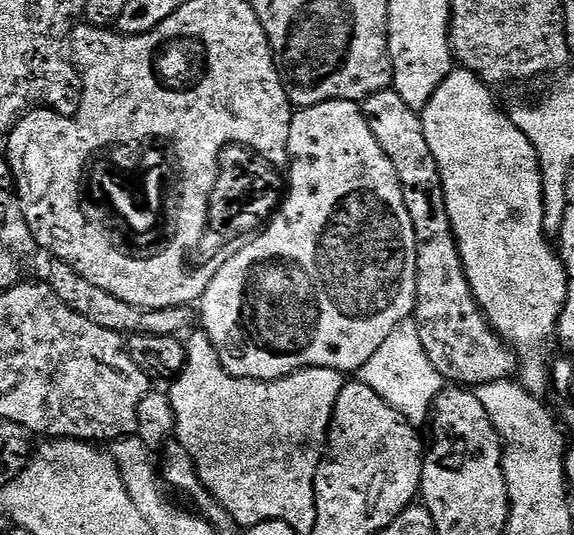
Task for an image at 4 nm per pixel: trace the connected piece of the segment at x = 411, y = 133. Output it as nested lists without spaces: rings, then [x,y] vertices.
[[[385,90],[368,96],[362,102],[364,117],[378,138],[378,146],[390,158],[398,174],[400,189],[410,210],[410,222],[414,222],[416,235],[416,311],[418,338],[422,338],[422,350],[434,362],[434,370],[445,381],[456,386],[479,386],[511,380],[517,375],[516,353],[500,339],[480,307],[476,305],[470,282],[460,261],[460,251],[452,233],[452,223],[446,210],[446,198],[442,190],[442,178],[434,154],[426,142],[422,130],[420,112],[406,106],[395,90]]]

